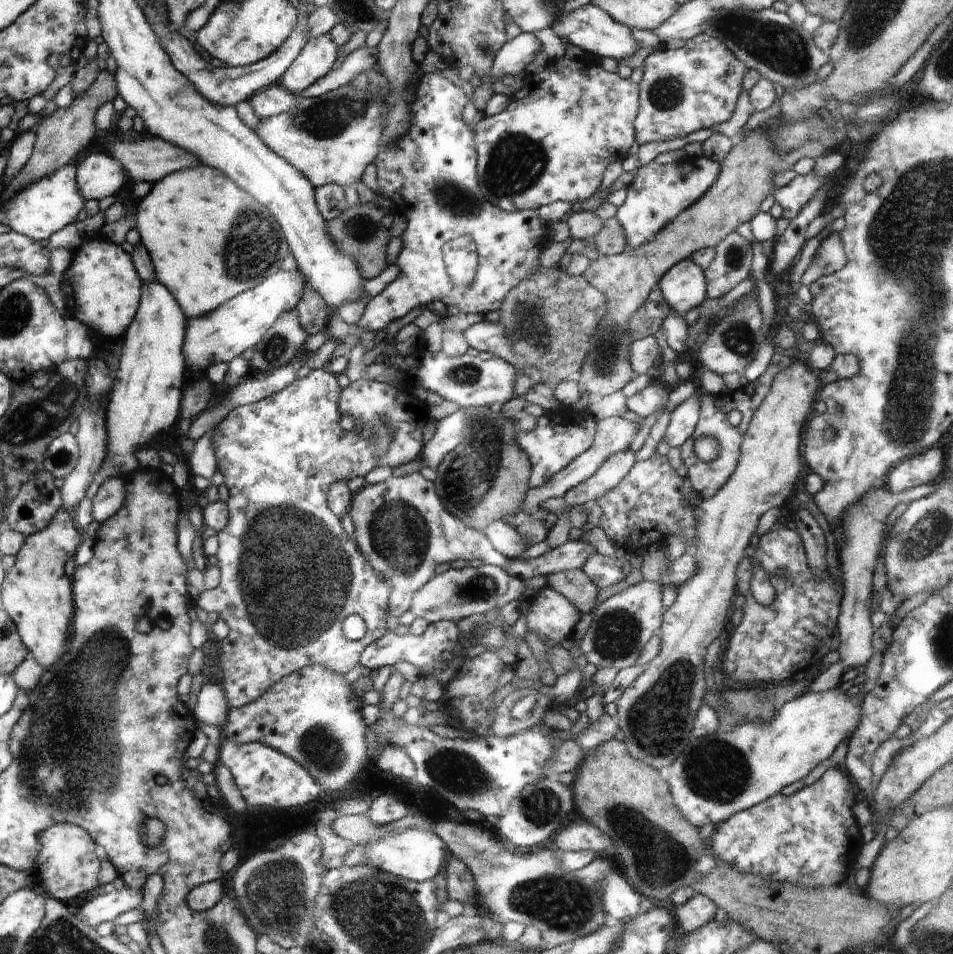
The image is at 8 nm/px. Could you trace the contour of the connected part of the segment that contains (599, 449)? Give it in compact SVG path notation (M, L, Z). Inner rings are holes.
M605 417L596 420L595 438L590 448L583 454L580 454L575 460L572 460L563 470L554 474L544 485L532 487L527 491L521 506L521 512L524 513L523 517L536 510L542 502L553 497L564 497L568 490L591 478L602 467L602 464L610 459L610 456L629 448L641 426L642 420L640 420L640 424L637 424L627 419L625 420L623 417Z

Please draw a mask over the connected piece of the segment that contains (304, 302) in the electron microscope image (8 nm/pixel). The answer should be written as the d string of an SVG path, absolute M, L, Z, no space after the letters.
M306 288L295 308L300 324L308 335L314 335L328 327L331 311L314 290Z

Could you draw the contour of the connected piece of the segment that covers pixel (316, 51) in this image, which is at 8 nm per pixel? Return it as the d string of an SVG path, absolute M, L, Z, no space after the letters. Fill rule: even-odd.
M330 34L322 38L312 38L306 42L300 54L284 72L280 84L292 94L301 95L332 70L336 58L337 46L332 42Z

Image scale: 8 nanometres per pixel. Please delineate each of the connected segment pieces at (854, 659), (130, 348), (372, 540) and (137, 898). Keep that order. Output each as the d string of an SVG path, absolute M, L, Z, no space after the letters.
M936 484L920 485L910 490L904 490L902 494L892 494L884 486L884 490L872 490L868 492L858 504L848 506L846 510L846 520L842 520L842 543L838 543L838 554L840 559L840 568L844 584L841 608L838 618L839 648L837 649L840 658L838 663L828 668L823 668L817 675L812 676L812 682L806 693L822 693L826 690L838 688L841 683L842 674L848 669L864 669L868 660L873 654L872 637L874 628L870 623L872 616L872 578L879 558L882 542L884 542L886 520L888 514L902 502L913 501L923 496L928 496L934 492Z
M156 278L152 283L144 283L144 302L139 302L140 318L132 322L132 330L127 330L121 339L118 352L120 367L114 374L113 386L105 412L105 426L107 429L107 458L97 471L96 477L88 488L86 497L93 501L100 486L112 477L126 478L139 469L139 460L134 452L138 448L147 446L151 440L170 428L180 418L181 401L184 396L183 379L185 374L185 357L183 345L185 335L188 335L188 319L182 313L178 302L171 291L163 286Z
M420 473L400 478L392 476L378 484L365 484L354 493L348 512L355 527L352 539L356 541L367 564L376 573L379 572L389 585L387 608L389 614L395 617L407 612L414 594L435 576L436 566L441 563L481 560L484 565L499 567L510 577L526 580L537 575L548 577L582 569L586 560L596 551L592 544L580 539L567 541L538 558L508 559L493 550L480 531L466 526L447 512L436 494L434 482L426 480Z
M125 886L123 890L114 890L108 894L100 894L92 900L87 900L75 910L78 916L91 926L104 922L112 922L121 914L140 907L143 902L143 892Z

